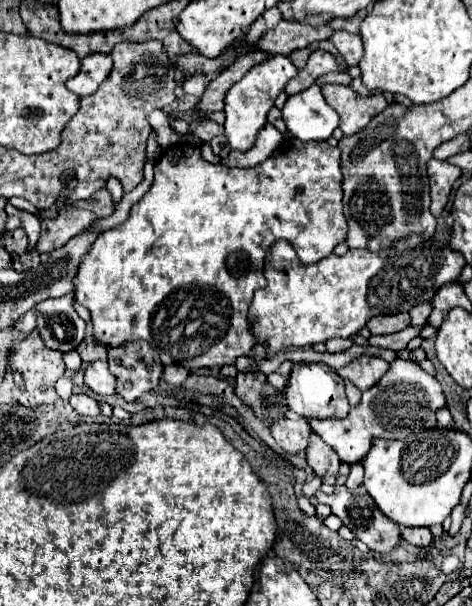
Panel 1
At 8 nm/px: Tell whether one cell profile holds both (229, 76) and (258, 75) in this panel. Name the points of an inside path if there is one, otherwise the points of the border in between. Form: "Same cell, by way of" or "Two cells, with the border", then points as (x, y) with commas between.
Two cells, with the border (224, 111), (224, 99), (229, 88), (239, 82), (239, 80), (242, 80), (243, 76), (246, 76), (246, 73), (253, 66), (263, 63), (268, 57)

